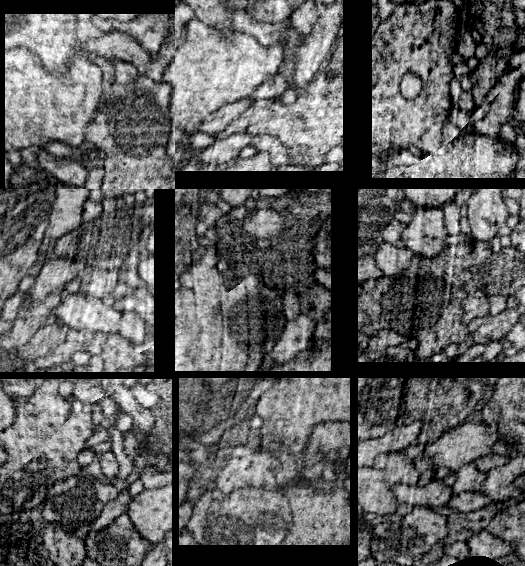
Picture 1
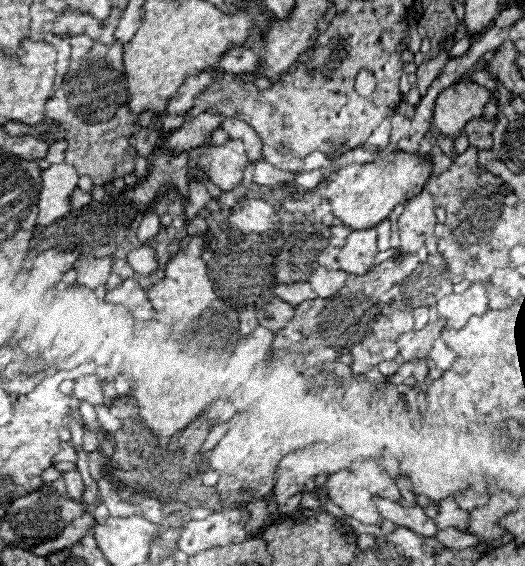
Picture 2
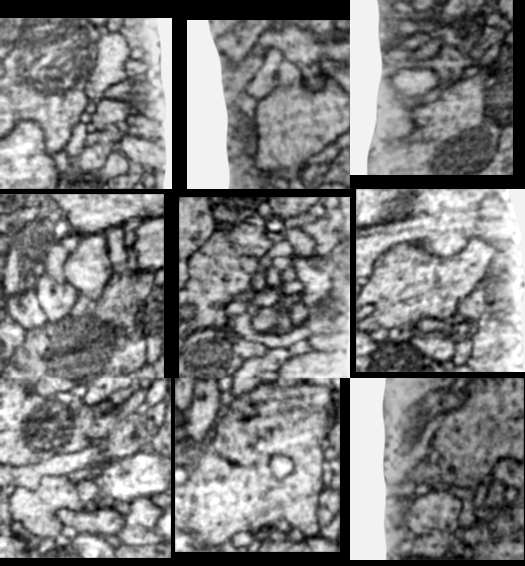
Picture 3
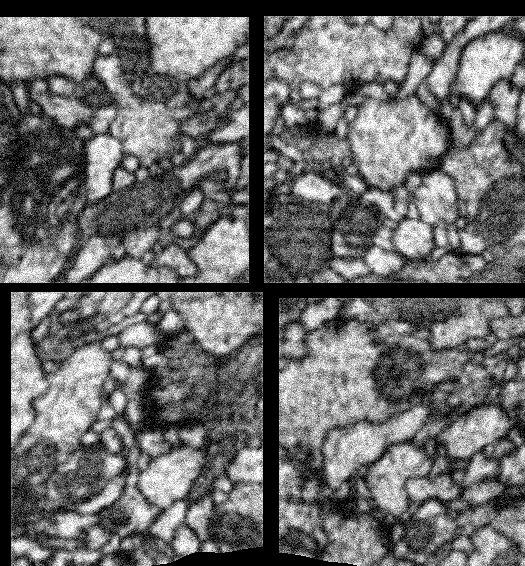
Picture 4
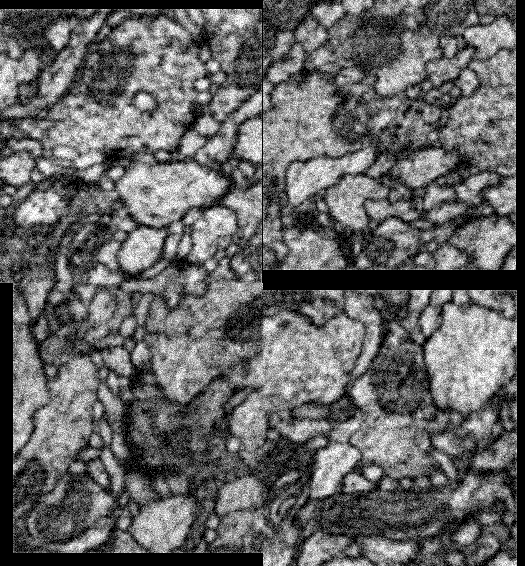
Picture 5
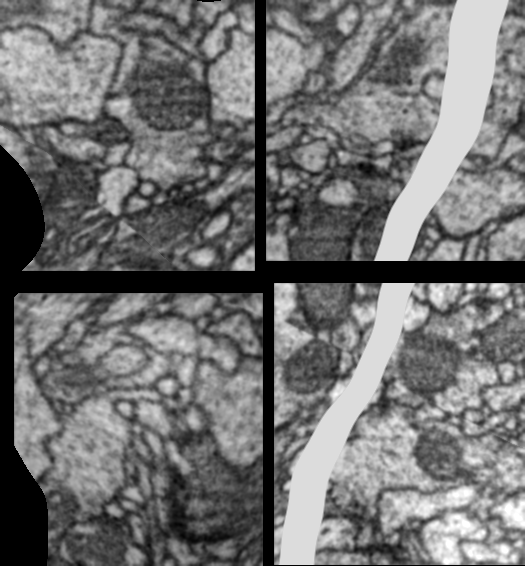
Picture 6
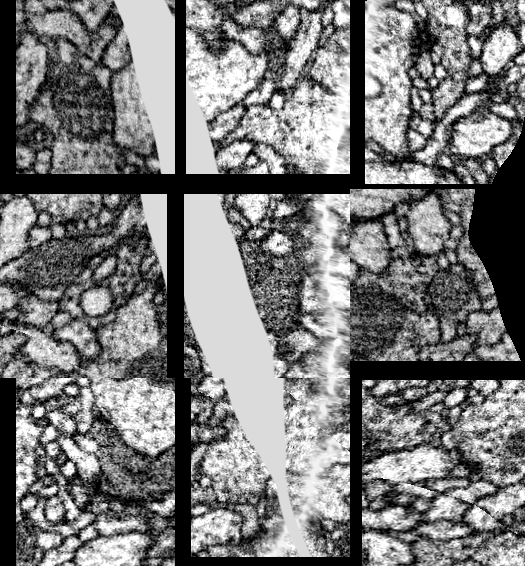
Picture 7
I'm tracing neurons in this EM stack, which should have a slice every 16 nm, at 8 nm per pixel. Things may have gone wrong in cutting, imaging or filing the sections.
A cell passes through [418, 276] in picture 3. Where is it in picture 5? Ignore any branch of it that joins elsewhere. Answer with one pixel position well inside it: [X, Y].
[299, 366]

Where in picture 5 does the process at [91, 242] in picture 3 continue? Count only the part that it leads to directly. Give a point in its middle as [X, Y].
[144, 247]

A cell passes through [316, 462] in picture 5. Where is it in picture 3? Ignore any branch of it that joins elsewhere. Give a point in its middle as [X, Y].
[111, 67]

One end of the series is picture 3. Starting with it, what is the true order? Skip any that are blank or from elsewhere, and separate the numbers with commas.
3, 7, 1, 2, 6, 4, 5

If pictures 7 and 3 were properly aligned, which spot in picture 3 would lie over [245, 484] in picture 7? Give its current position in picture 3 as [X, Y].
[471, 466]

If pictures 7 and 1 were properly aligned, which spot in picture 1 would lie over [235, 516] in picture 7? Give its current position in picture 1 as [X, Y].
[273, 462]

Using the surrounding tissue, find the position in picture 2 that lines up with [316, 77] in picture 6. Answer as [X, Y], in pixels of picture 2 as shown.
[241, 51]

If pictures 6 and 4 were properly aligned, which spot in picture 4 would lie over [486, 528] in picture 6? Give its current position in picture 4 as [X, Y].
[431, 459]

